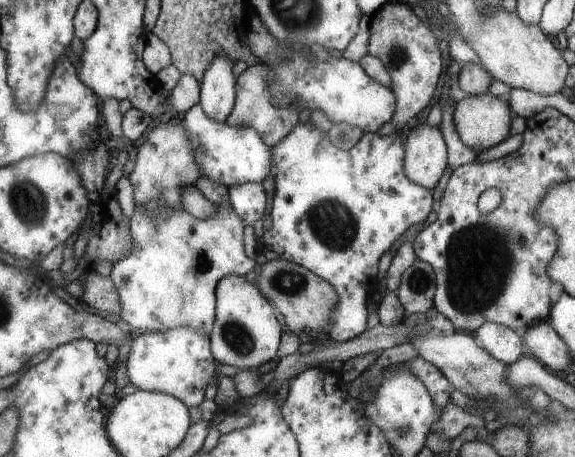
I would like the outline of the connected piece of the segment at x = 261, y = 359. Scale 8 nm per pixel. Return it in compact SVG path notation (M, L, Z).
M226 276L216 287L216 322L210 328L210 352L219 365L241 370L260 367L276 356L282 328L270 302L244 276Z

